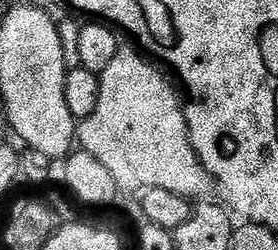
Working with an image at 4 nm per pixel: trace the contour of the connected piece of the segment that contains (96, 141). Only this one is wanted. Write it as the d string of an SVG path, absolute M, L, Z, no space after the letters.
M124 46L118 54L114 54L114 62L110 62L110 66L99 73L102 87L94 114L79 121L78 144L83 151L94 154L94 158L98 158L98 162L102 162L102 166L114 174L117 189L124 191L125 188L136 194L145 188L157 188L195 198L202 195L208 187L213 187L214 181L190 142L181 97L176 97L175 90L168 85L169 77L159 67L154 67L156 66L135 48Z

